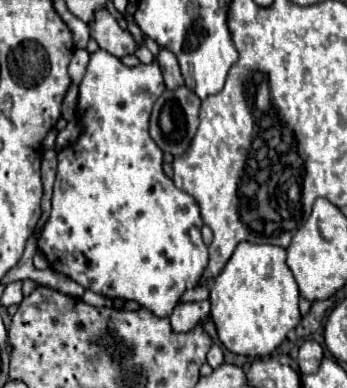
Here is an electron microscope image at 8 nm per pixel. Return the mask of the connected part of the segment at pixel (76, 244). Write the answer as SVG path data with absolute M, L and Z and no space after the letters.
M98 48L94 54L90 54L90 62L86 68L86 74L80 82L80 98L78 98L78 106L84 106L84 110L80 112L80 120L84 126L84 132L80 134L80 138L62 148L58 152L58 172L56 172L56 182L54 182L54 196L52 196L52 212L50 218L46 220L40 238L38 238L38 248L44 254L44 258L50 262L52 270L60 272L62 276L78 282L80 286L102 294L106 298L120 298L120 300L134 300L138 302L142 308L148 308L152 314L156 314L158 318L168 318L174 310L174 306L180 302L180 296L188 290L194 288L200 278L202 272L208 266L208 248L202 242L202 218L200 218L200 208L196 204L196 200L192 200L192 196L188 196L186 192L180 192L174 182L164 174L162 170L162 150L154 144L154 140L148 134L148 122L150 122L150 112L154 102L158 100L158 96L164 92L164 80L162 80L162 72L158 68L156 62L152 64L140 64L136 68L128 68L124 66L118 58L114 58L110 52L104 52L102 48Z

